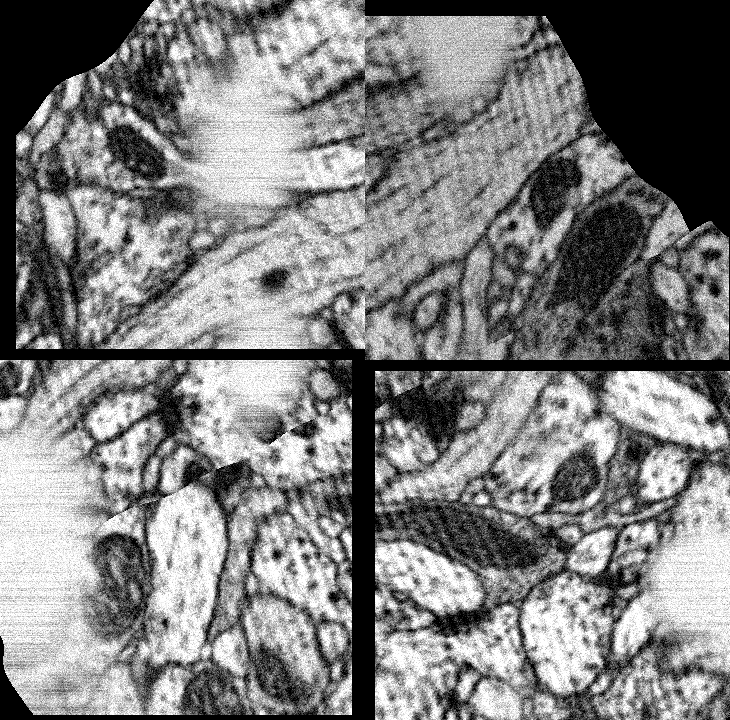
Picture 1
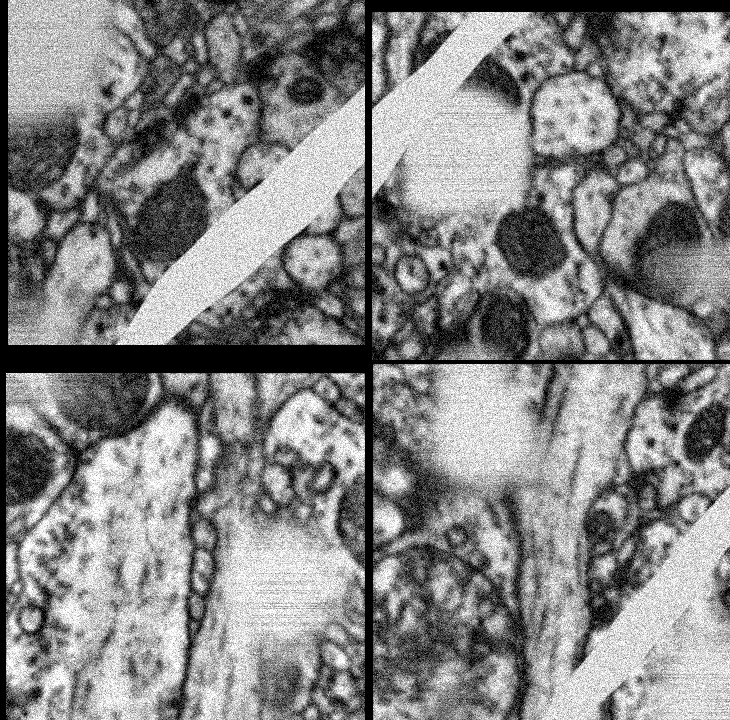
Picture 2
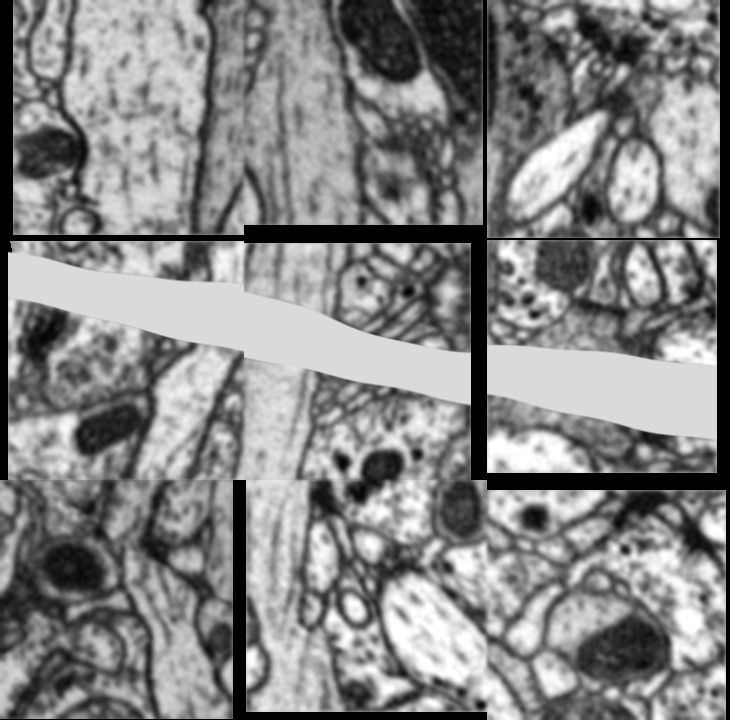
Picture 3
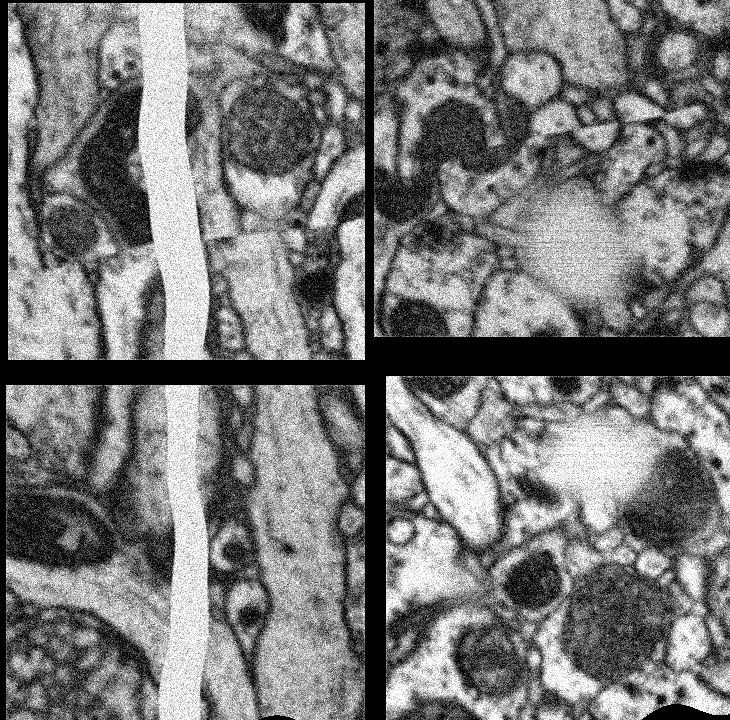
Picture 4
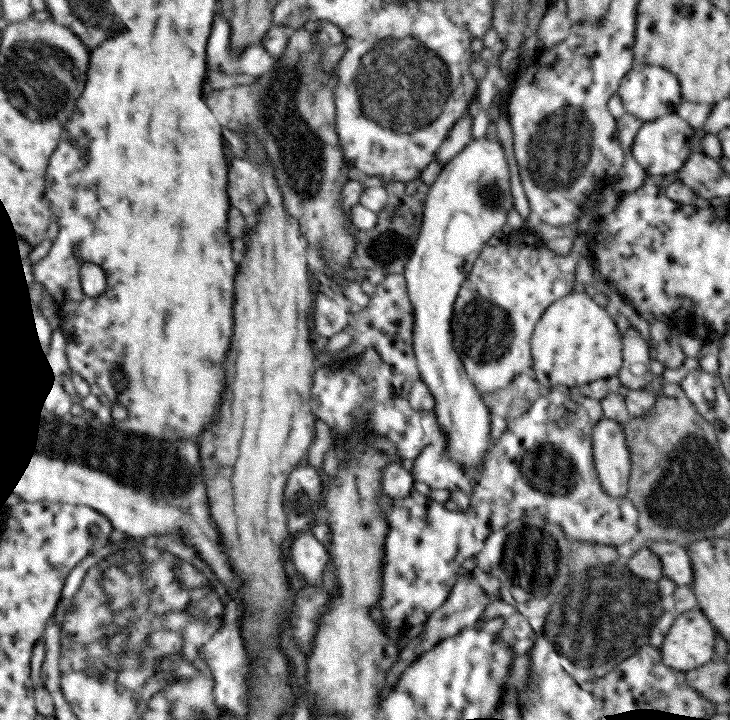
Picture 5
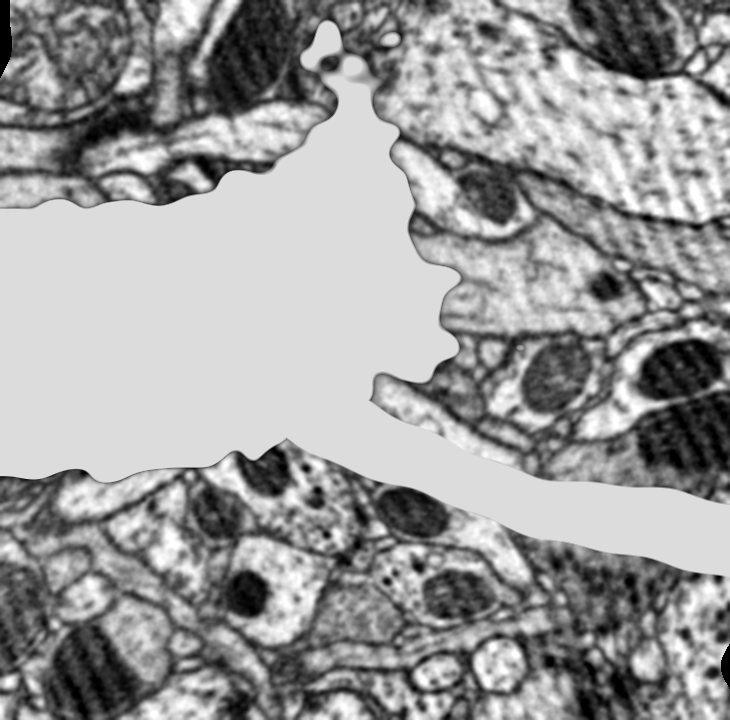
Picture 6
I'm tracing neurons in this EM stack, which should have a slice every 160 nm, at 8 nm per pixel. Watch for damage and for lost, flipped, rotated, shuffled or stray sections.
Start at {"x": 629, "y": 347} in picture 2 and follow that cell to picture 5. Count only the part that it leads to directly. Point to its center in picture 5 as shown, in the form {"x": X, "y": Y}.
{"x": 675, "y": 563}

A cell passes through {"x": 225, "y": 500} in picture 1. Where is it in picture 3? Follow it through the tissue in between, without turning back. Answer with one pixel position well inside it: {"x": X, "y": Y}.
{"x": 372, "y": 549}

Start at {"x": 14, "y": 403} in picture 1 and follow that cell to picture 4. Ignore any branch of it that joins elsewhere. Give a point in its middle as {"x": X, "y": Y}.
{"x": 247, "y": 604}

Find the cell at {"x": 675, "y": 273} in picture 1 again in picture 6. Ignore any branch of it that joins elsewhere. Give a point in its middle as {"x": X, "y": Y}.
{"x": 647, "y": 664}

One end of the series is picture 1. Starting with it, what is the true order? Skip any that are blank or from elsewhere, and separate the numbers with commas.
1, 3, 6, 4, 5, 2

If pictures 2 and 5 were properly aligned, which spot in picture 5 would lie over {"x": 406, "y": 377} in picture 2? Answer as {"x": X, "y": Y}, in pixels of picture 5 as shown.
{"x": 111, "y": 380}

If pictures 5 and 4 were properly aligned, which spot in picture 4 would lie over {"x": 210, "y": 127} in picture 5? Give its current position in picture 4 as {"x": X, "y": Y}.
{"x": 16, "y": 172}

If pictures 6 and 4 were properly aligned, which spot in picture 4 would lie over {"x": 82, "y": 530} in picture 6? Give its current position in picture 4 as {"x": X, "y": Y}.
{"x": 529, "y": 548}

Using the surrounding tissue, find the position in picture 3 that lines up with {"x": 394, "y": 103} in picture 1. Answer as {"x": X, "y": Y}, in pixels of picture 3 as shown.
{"x": 208, "y": 113}

